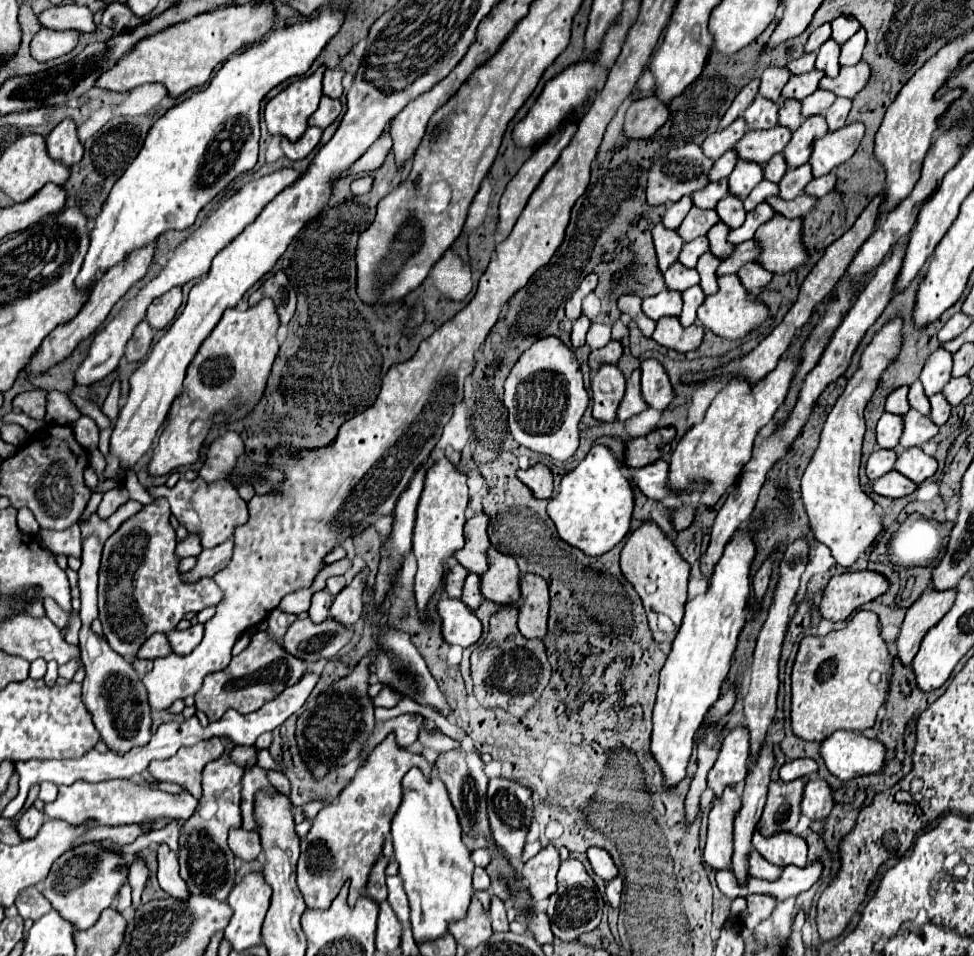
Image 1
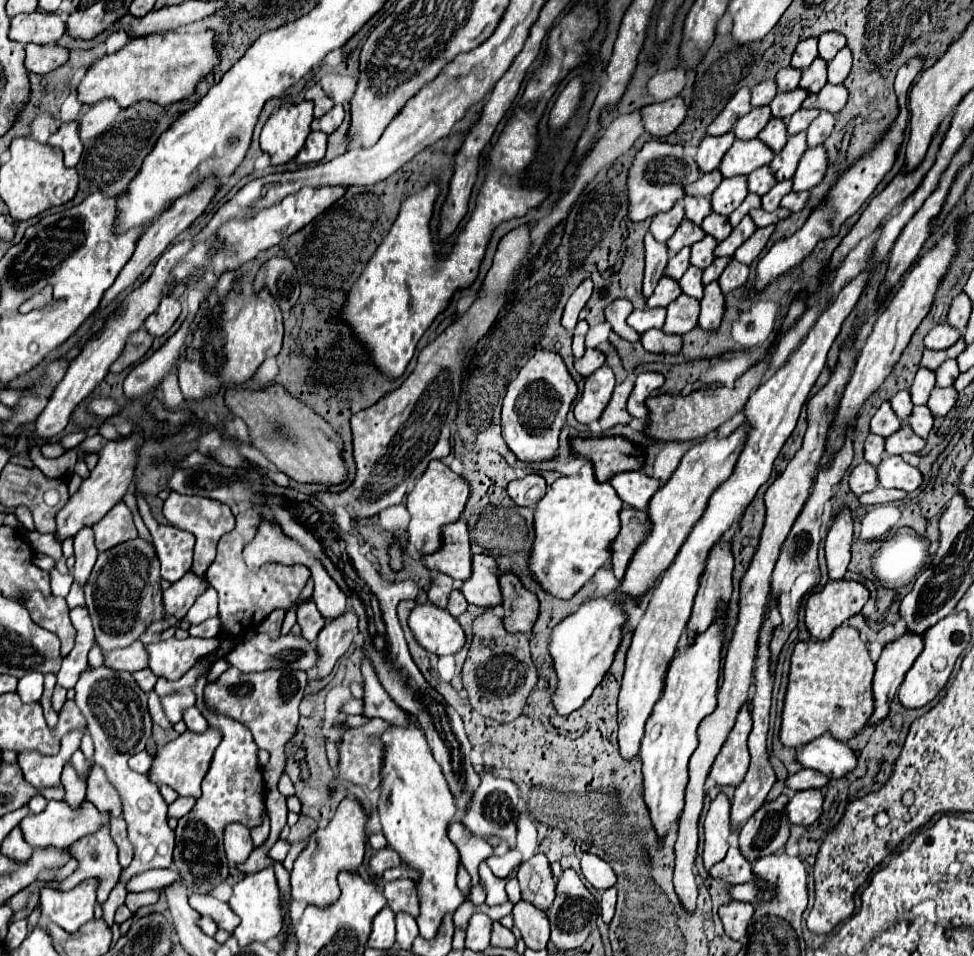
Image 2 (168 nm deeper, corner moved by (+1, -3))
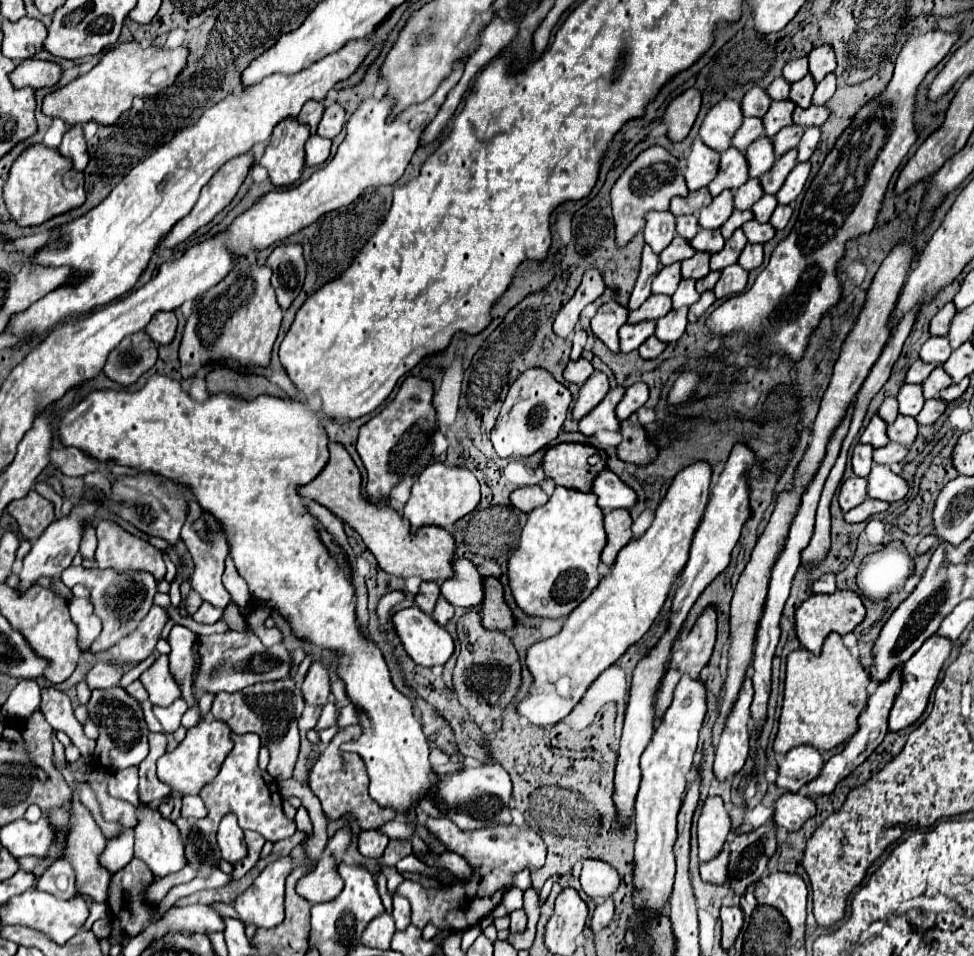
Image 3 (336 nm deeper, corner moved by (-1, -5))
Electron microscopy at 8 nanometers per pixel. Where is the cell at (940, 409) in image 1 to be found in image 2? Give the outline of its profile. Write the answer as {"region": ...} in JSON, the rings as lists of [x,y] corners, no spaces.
{"region":[[[917,405],[913,407],[913,415],[907,419],[907,423],[913,427],[913,431],[919,435],[919,437],[927,437],[933,429],[933,413],[927,405]]]}

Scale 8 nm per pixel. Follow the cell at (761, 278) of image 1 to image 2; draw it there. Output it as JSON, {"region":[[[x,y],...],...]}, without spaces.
{"region":[[[733,259],[733,261],[725,267],[723,275],[719,277],[719,285],[721,285],[721,289],[723,289],[725,293],[731,293],[731,291],[735,291],[735,289],[739,289],[739,287],[745,287],[747,279],[749,279],[749,267]]]}

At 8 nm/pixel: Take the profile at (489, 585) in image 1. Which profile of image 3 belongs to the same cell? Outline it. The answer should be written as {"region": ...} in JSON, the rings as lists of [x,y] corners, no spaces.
{"region":[[[453,559],[453,577],[441,583],[441,595],[455,607],[479,607],[483,603],[483,577],[467,559]]]}

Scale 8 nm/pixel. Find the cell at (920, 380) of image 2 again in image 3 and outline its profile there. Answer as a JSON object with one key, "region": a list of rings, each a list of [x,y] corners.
{"region":[[[903,385],[897,393],[897,403],[899,403],[899,415],[909,415],[909,417],[915,417],[925,399],[923,399],[923,393],[919,391],[921,385]]]}

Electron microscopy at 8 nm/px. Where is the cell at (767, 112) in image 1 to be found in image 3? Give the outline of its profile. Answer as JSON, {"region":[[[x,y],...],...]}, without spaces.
{"region":[[[743,119],[741,129],[733,137],[733,147],[743,153],[761,135],[763,135],[763,123],[761,123],[761,119]]]}

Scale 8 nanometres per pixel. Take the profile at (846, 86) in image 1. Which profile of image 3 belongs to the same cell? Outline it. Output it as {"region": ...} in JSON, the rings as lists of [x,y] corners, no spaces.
{"region":[[[795,107],[793,111],[793,123],[795,125],[801,125],[801,127],[821,127],[823,123],[827,121],[827,107],[807,107],[807,109],[801,109],[801,107]]]}

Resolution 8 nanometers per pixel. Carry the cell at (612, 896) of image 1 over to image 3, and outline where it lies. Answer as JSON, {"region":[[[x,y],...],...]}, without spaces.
{"region":[[[605,899],[597,905],[593,919],[591,919],[591,931],[597,933],[601,931],[605,925],[609,925],[609,921],[613,919],[613,899]]]}

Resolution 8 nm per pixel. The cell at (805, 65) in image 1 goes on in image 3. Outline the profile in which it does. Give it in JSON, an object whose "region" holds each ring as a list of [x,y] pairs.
{"region":[[[783,77],[775,79],[769,87],[767,87],[767,95],[773,99],[773,101],[785,101],[789,95],[787,91],[791,89],[791,85],[787,85],[787,81]]]}

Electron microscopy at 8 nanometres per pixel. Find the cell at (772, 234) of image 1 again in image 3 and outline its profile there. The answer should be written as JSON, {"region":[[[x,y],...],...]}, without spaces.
{"region":[[[747,245],[747,247],[743,249],[743,255],[739,257],[739,265],[741,265],[745,271],[751,271],[751,269],[757,269],[761,263],[763,263],[763,247]]]}

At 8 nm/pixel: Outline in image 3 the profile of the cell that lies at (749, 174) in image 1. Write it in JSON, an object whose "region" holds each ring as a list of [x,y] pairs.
{"region":[[[723,191],[723,195],[717,195],[709,207],[703,207],[703,211],[699,211],[697,221],[701,229],[719,229],[733,213],[733,193],[731,191]]]}

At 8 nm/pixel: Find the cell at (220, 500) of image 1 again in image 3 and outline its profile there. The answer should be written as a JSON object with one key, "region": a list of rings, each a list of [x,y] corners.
{"region":[[[191,503],[191,511],[187,511],[187,521],[181,531],[181,539],[185,547],[189,549],[193,563],[195,563],[191,585],[193,585],[193,591],[197,591],[203,597],[203,601],[211,603],[213,607],[225,609],[231,599],[231,595],[221,583],[221,575],[225,569],[225,557],[227,557],[227,543],[223,543],[223,533],[219,531],[219,523],[215,523],[213,519],[207,519],[207,521],[209,521],[211,533],[215,535],[215,543],[203,543],[195,535],[189,523],[191,519],[195,519],[195,515],[199,515],[199,507]]]}

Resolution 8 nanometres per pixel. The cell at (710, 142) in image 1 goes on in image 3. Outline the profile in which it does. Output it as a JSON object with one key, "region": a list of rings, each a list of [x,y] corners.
{"region":[[[695,139],[691,153],[687,157],[687,171],[685,171],[685,181],[689,191],[707,187],[707,183],[715,177],[717,167],[719,167],[719,153],[705,147],[701,139]]]}

